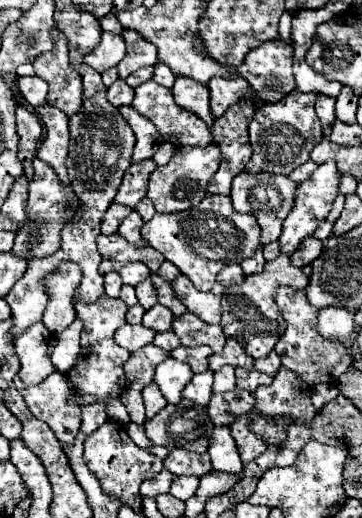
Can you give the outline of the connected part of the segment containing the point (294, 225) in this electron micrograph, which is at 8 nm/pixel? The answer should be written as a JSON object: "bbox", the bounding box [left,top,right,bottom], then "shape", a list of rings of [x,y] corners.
{"bbox":[279,159,341,255],"shape":[[[329,159],[329,161],[321,163],[321,165],[315,169],[315,173],[313,173],[307,181],[303,181],[303,183],[297,187],[295,205],[293,205],[291,213],[287,215],[287,219],[285,219],[285,223],[283,223],[283,233],[281,233],[281,237],[279,237],[281,253],[293,255],[295,249],[299,247],[299,243],[301,243],[305,237],[313,235],[315,229],[319,227],[319,223],[325,221],[325,217],[327,217],[327,213],[331,211],[333,201],[335,201],[335,197],[337,197],[337,193],[339,193],[339,179],[341,179],[341,173],[339,173],[339,169],[335,167],[335,161]]]}

